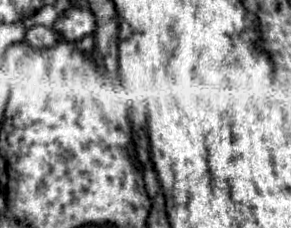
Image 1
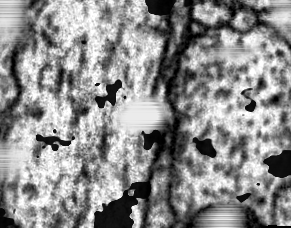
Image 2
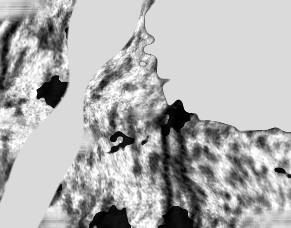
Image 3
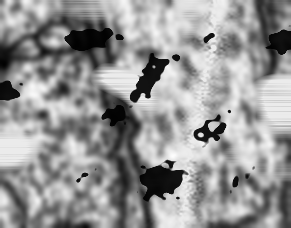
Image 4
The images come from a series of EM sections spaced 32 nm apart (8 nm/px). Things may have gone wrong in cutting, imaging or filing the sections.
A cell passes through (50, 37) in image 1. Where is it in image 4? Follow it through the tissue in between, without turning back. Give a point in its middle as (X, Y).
(28, 48)

